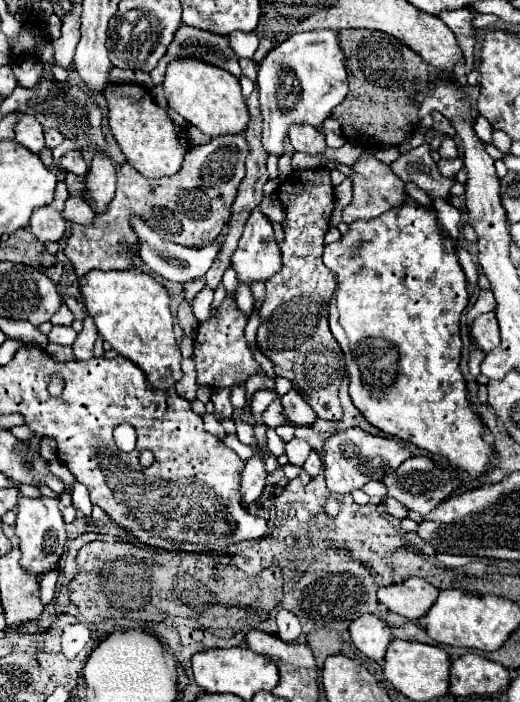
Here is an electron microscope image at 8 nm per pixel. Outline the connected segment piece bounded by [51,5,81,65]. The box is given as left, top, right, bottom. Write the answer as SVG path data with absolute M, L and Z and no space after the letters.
M73 5L73 11L65 15L65 21L61 25L61 37L51 41L55 49L55 61L57 65L71 65L75 47L79 43L79 11L81 5Z

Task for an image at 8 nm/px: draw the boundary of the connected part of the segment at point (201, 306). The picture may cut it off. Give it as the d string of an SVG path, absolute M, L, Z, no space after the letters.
M199 293L199 295L193 299L191 309L193 309L193 315L195 315L195 319L199 321L199 325L201 325L201 323L207 323L207 319L209 319L209 309L211 309L211 301L201 301L201 293Z

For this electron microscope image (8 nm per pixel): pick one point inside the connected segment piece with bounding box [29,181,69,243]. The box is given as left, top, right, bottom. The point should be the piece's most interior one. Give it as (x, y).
(47, 224)

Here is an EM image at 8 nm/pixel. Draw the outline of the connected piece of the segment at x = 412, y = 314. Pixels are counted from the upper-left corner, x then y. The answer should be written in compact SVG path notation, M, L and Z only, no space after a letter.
M405 197L403 207L399 209L391 209L383 215L379 215L375 221L353 221L349 225L349 231L335 243L325 245L323 249L323 261L327 263L327 267L337 275L337 289L333 294L329 304L329 326L331 332L345 355L345 363L347 363L347 377L349 377L349 395L355 403L355 407L363 413L363 417L377 429L385 431L391 437L397 437L401 441L413 443L415 447L421 447L433 455L441 455L443 459L449 461L449 465L453 469L465 471L471 477L479 477L483 475L493 461L493 447L489 443L485 443L485 439L481 437L485 425L479 419L477 413L471 411L469 401L467 401L467 385L465 379L459 371L459 357L461 357L461 335L459 335L459 319L463 309L469 303L469 293L467 293L467 277L457 261L457 251L453 241L449 239L449 235L437 224L437 217L434 210L425 209L425 207L417 207L419 203L413 197Z

